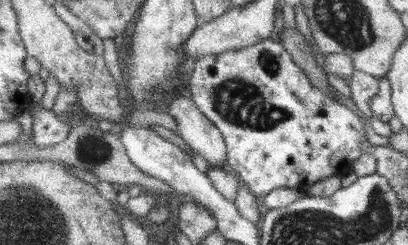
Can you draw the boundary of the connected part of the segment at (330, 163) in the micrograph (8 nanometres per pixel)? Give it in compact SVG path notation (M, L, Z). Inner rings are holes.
M270 38L220 54L205 54L196 59L189 76L187 92L190 92L198 110L219 128L227 148L229 168L240 178L243 186L262 198L275 188L295 188L306 194L307 188L319 180L336 175L343 177L353 172L354 162L363 153L364 127L369 126L365 123L373 117L369 102L378 93L380 79L360 70L352 72L351 97L364 114L366 120L363 121L350 108L312 86L286 49Z

